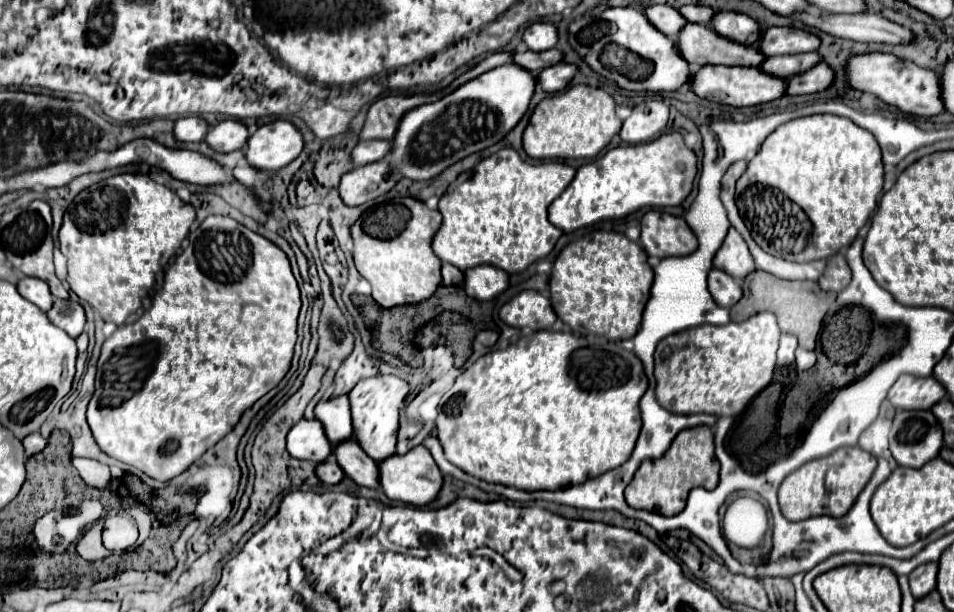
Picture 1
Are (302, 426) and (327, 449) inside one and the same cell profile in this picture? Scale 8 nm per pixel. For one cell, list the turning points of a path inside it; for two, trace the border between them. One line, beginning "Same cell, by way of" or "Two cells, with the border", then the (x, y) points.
Same cell, by way of (312, 441)

